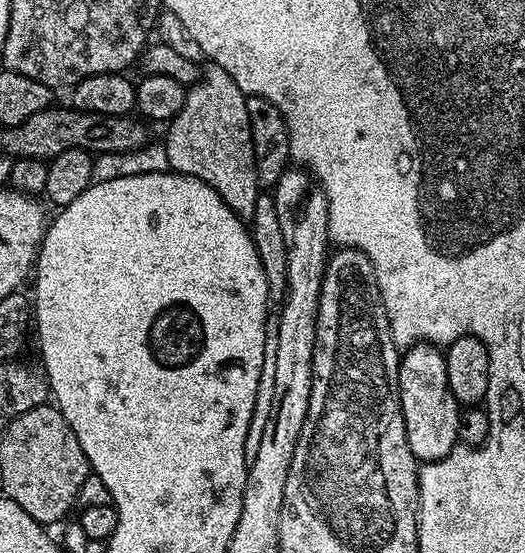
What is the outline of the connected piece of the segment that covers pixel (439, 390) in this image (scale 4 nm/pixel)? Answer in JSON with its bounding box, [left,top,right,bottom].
[399,342,461,461]

